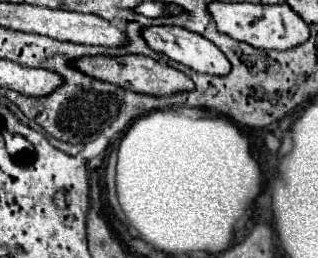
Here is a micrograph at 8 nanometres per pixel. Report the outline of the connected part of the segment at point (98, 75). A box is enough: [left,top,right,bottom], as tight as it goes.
[72,55,194,95]

